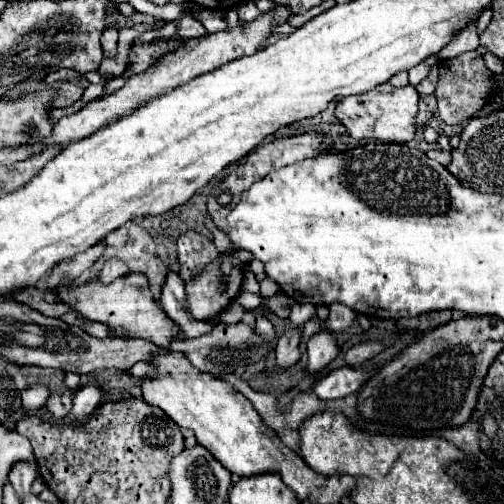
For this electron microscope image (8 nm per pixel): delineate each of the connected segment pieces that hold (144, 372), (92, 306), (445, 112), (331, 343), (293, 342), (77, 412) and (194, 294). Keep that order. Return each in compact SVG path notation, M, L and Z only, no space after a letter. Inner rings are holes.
M139 361L139 363L135 363L133 367L131 367L131 371L129 371L133 377L137 377L137 379L143 379L143 377L153 377L153 375L157 375L157 369L149 363L149 361Z
M139 273L123 275L115 279L111 285L103 285L99 279L91 283L83 283L77 287L69 287L71 283L59 285L59 299L69 303L75 311L79 311L89 321L101 321L111 327L115 335L127 337L145 337L159 347L167 347L169 339L175 337L175 325L167 319L163 309L153 301L147 279Z
M477 51L463 53L445 61L445 73L439 77L435 97L439 103L439 117L447 125L457 125L463 119L473 117L487 101L491 93L491 71L485 67L483 57Z
M319 331L307 341L307 371L321 371L337 357L337 343L329 331Z
M291 329L279 337L275 347L277 367L289 369L299 361L299 341L301 341L301 335L297 329Z
M91 381L87 383L85 387L81 387L77 393L75 393L75 399L73 399L73 407L71 407L71 417L73 421L85 421L91 411L97 407L101 399L101 383L99 381Z
M237 249L237 251L227 251L227 253L219 253L217 259L213 259L209 265L205 265L191 281L185 283L185 291L187 291L187 309L193 315L193 319L199 321L211 321L213 317L217 317L219 313L223 313L223 309L227 305L231 305L243 285L243 271L245 265L253 260L253 255L249 251Z

